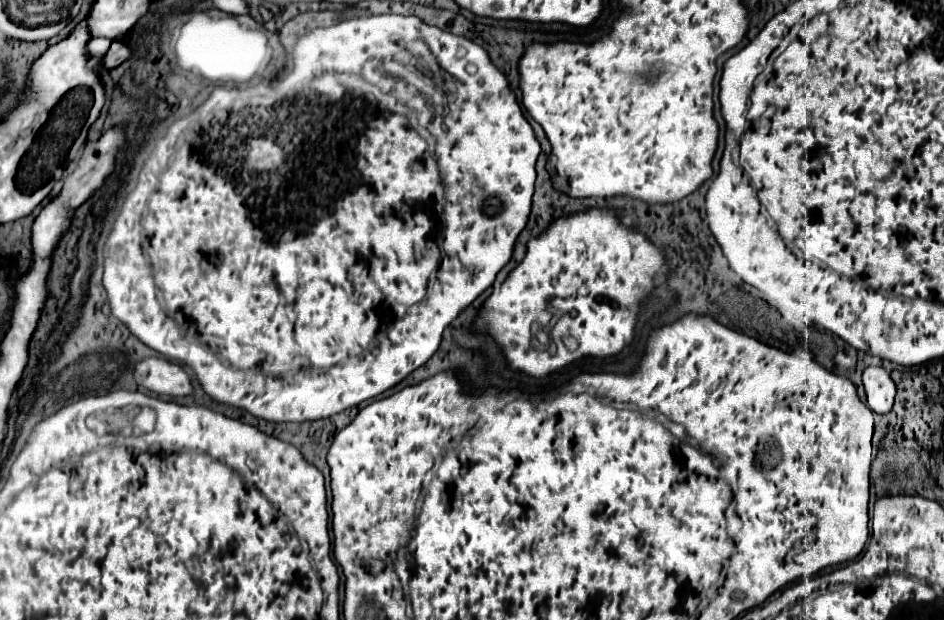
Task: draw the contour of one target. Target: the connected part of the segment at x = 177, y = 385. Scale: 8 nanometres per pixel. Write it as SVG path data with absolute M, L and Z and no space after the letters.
M146 357L134 365L134 381L150 389L158 395L172 395L172 397L186 397L190 395L190 379L182 371L182 367L160 359L160 357Z

